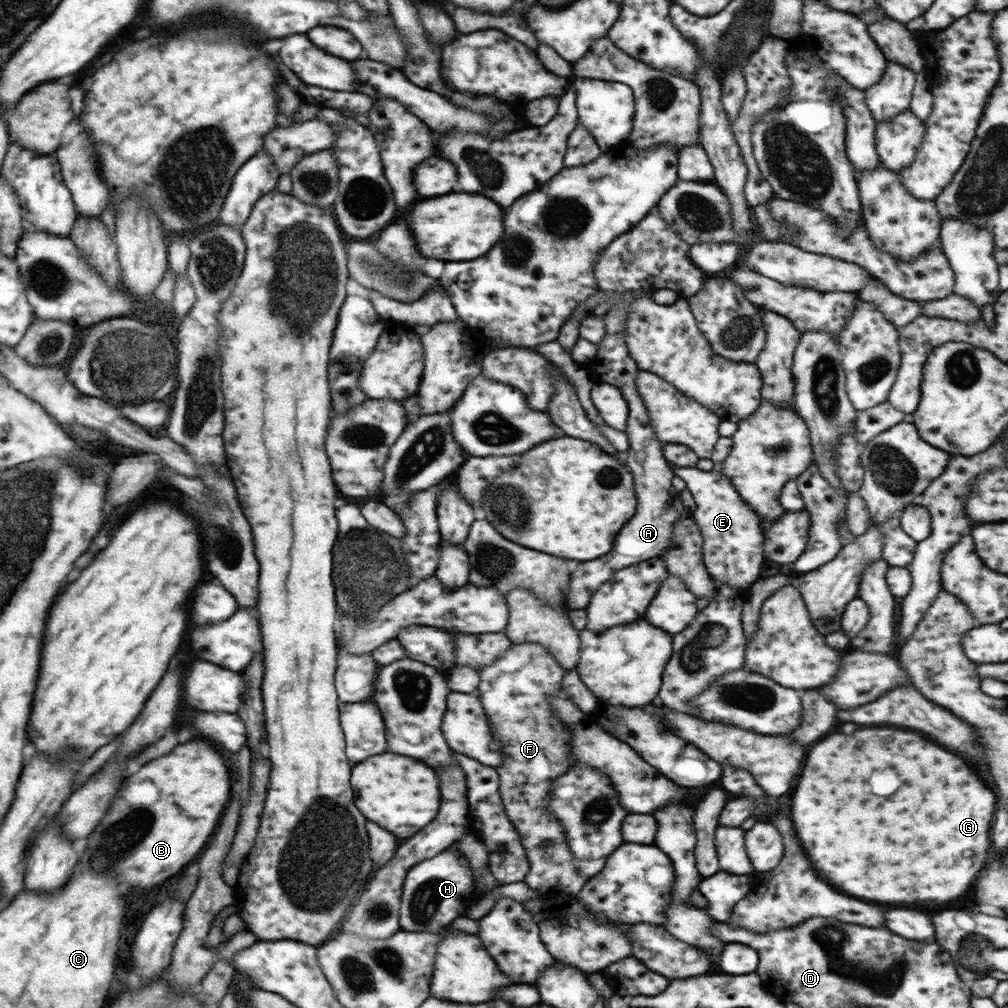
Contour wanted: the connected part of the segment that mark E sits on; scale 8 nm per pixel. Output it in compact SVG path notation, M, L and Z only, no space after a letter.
M695 466L671 468L675 475L684 480L696 501L692 516L702 534L703 560L708 574L718 583L748 590L759 579L762 564L767 562L764 558L764 529L758 514L743 502L734 484L722 476L718 466L710 472L702 472Z

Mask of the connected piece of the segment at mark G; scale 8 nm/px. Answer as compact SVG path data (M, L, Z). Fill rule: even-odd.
M866 728L866 730L856 730L850 736L844 734L832 734L828 736L822 744L814 746L812 752L808 750L806 754L806 762L804 762L804 770L802 776L798 780L798 786L792 794L792 820L794 820L794 828L796 834L808 854L808 858L812 860L812 864L824 872L824 876L838 886L840 890L844 890L850 896L862 898L862 900L878 900L878 902L950 902L958 896L962 896L978 878L980 870L984 868L988 856L990 856L990 822L994 818L996 812L996 796L994 792L990 794L990 788L986 788L980 778L976 782L976 774L966 766L966 762L942 748L938 748L936 744L926 742L924 738L910 734L910 732L900 732L900 730L890 730L890 728ZM884 770L896 770L896 778L900 782L900 786L896 786L894 792L880 796L874 794L872 782L874 778L870 778L874 772L884 772Z

